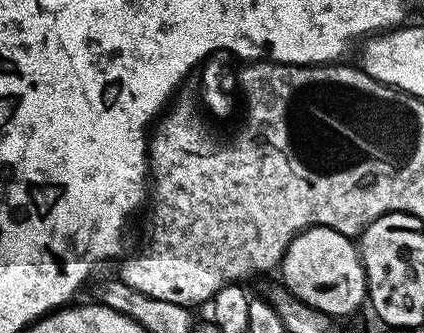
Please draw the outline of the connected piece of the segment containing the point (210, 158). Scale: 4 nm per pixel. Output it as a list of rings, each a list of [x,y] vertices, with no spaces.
[[[213,59],[204,66],[206,69],[202,71],[201,77],[190,76],[177,90],[167,112],[156,122],[149,138],[151,205],[153,201],[153,214],[149,217],[149,245],[143,246],[141,253],[131,254],[130,252],[120,262],[120,265],[122,264],[119,273],[120,281],[135,291],[141,291],[143,295],[151,295],[151,299],[163,299],[166,303],[179,303],[186,307],[201,305],[204,301],[205,305],[212,302],[213,296],[227,285],[245,283],[248,277],[253,277],[256,273],[269,273],[272,269],[274,272],[280,266],[287,247],[305,229],[318,225],[339,231],[344,237],[357,239],[369,224],[380,216],[387,215],[389,213],[389,169],[385,169],[385,165],[365,165],[365,169],[357,169],[357,173],[341,173],[341,177],[313,177],[313,173],[305,173],[305,169],[301,169],[301,165],[297,165],[297,161],[289,157],[291,147],[285,145],[285,97],[289,97],[289,93],[293,93],[297,85],[305,85],[305,81],[341,81],[341,85],[373,85],[373,93],[381,93],[381,89],[385,86],[383,83],[371,79],[371,75],[364,73],[356,64],[345,64],[280,65],[277,61],[255,61],[242,64],[243,67],[238,71],[236,81],[217,62],[217,59]]]

